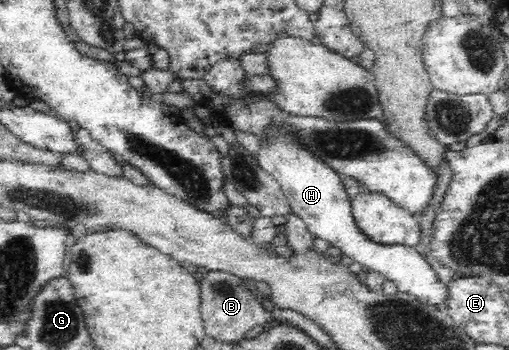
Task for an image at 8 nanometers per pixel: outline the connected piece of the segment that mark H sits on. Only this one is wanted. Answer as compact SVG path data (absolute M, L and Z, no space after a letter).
M272 118L267 125L263 125L258 138L259 166L277 180L287 198L291 215L301 217L315 238L329 241L333 247L339 247L344 255L352 257L362 267L367 267L368 271L380 273L385 279L394 281L399 292L408 293L424 305L448 309L448 285L439 281L437 273L421 253L411 246L385 245L373 241L359 229L352 214L352 200L343 185L342 176L319 158L319 155L302 141L302 137L298 137L297 128Z

